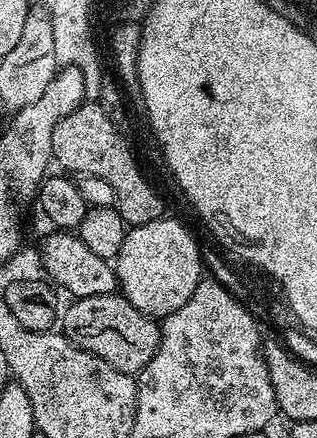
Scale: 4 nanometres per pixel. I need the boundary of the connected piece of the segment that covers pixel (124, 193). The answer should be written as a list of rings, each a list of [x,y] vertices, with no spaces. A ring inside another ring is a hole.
[[[83,103],[74,112],[62,116],[51,134],[53,160],[61,163],[66,173],[84,174],[103,178],[115,190],[116,210],[125,219],[126,225],[146,224],[166,215],[165,204],[143,169],[137,165],[129,144],[122,133],[111,124],[110,119],[92,103]]]

